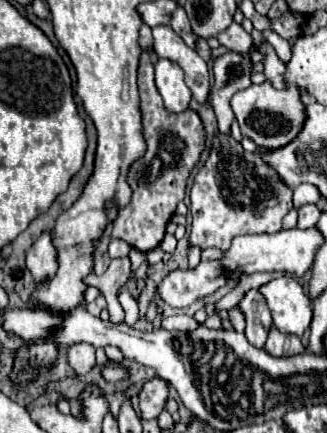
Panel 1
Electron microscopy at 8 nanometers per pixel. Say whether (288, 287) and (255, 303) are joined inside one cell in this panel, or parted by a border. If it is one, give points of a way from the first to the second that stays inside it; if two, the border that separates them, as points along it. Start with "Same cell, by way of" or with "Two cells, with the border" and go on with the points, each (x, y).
Two cells, with the border (259, 289), (259, 292), (261, 292), (261, 294), (265, 297), (266, 303), (268, 304), (269, 310), (271, 311), (272, 327)

